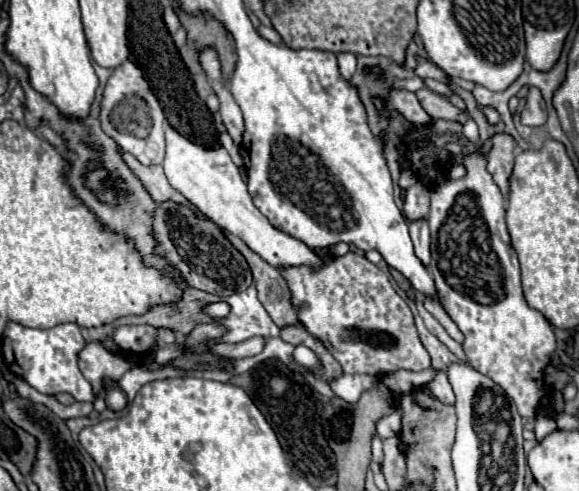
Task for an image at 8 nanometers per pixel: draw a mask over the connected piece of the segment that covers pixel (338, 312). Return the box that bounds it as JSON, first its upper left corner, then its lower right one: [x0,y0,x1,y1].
[277,251,429,375]

